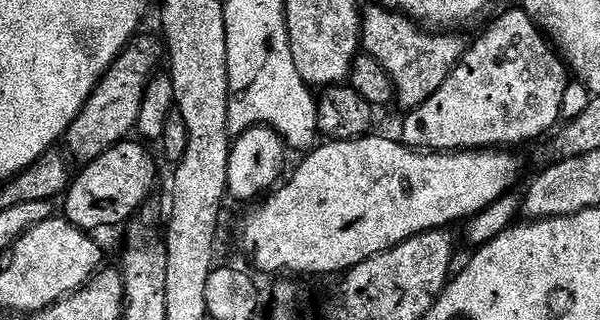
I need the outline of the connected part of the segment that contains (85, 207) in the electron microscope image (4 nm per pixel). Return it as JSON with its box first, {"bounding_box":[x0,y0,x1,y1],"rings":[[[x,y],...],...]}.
{"bounding_box":[61,140,155,232],"rings":[[[124,140],[109,148],[109,152],[101,152],[101,156],[86,163],[80,169],[83,171],[80,174],[78,171],[72,177],[62,199],[63,206],[61,202],[61,210],[67,221],[73,223],[78,230],[88,232],[130,223],[150,199],[147,197],[155,186],[155,162],[146,148],[142,141]]]}

